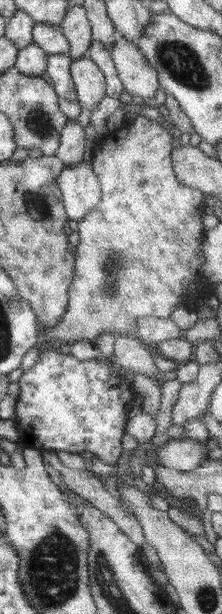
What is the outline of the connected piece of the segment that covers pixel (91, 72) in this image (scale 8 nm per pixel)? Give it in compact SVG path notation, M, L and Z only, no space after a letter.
M87 57L72 59L70 74L81 107L90 111L97 109L106 98L106 79L99 66Z

